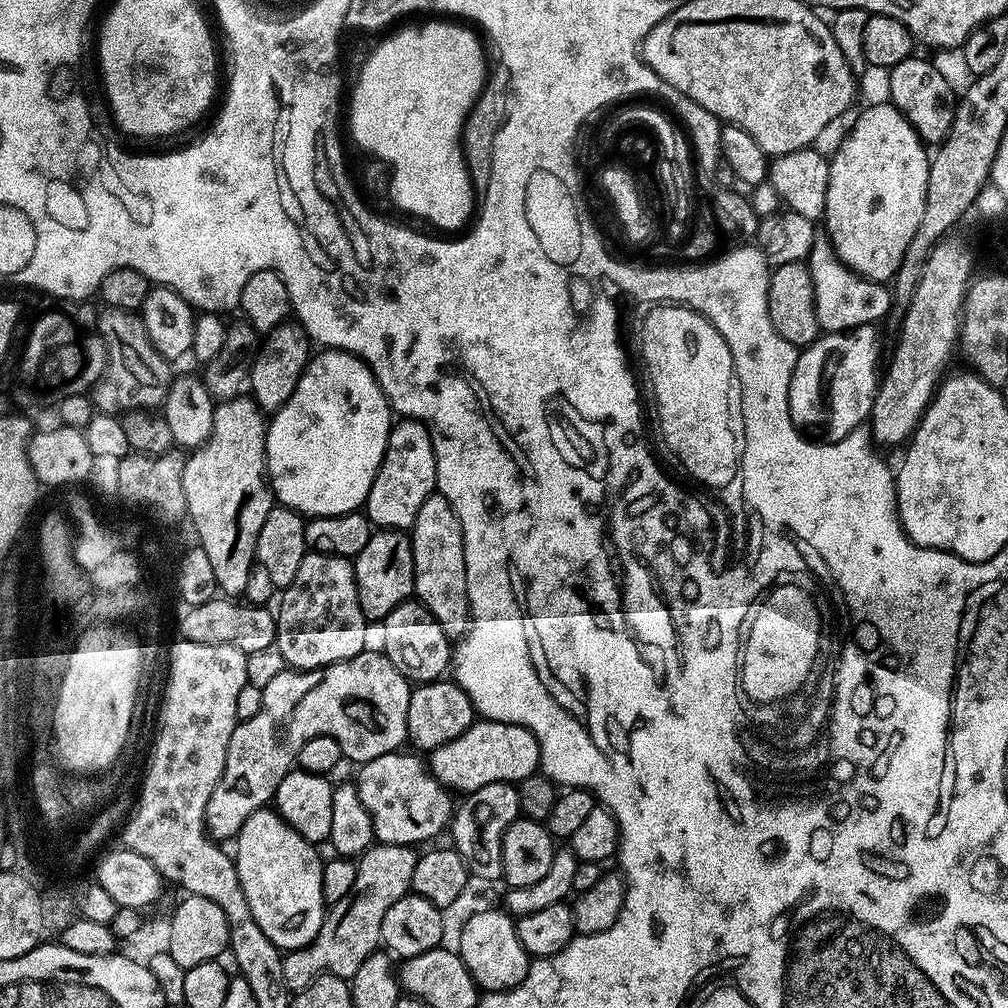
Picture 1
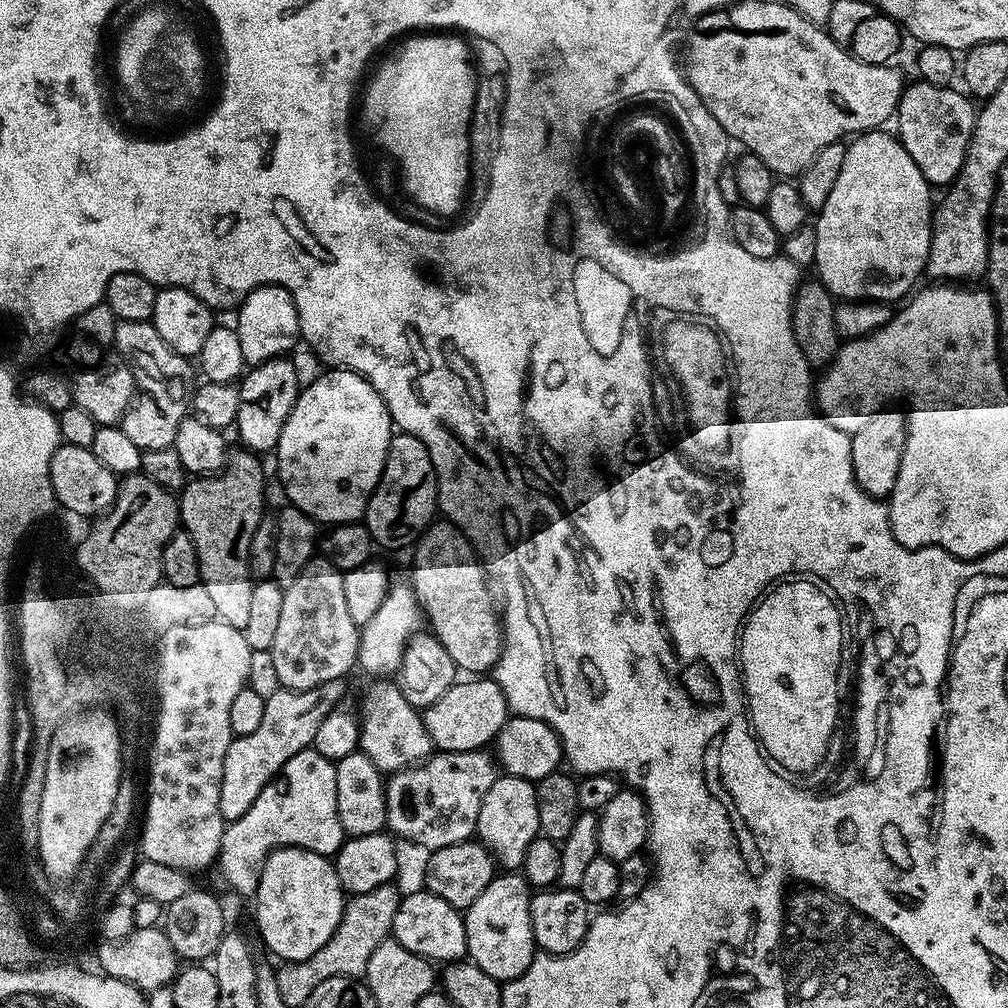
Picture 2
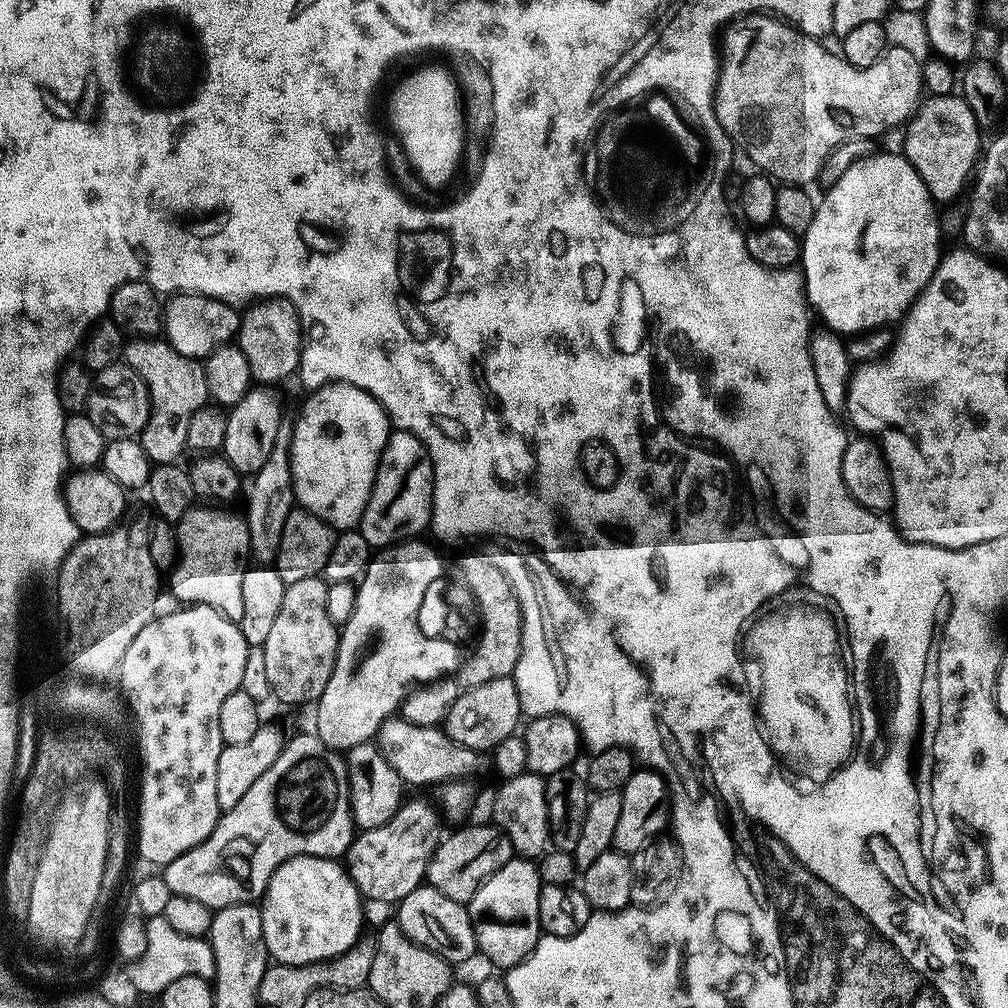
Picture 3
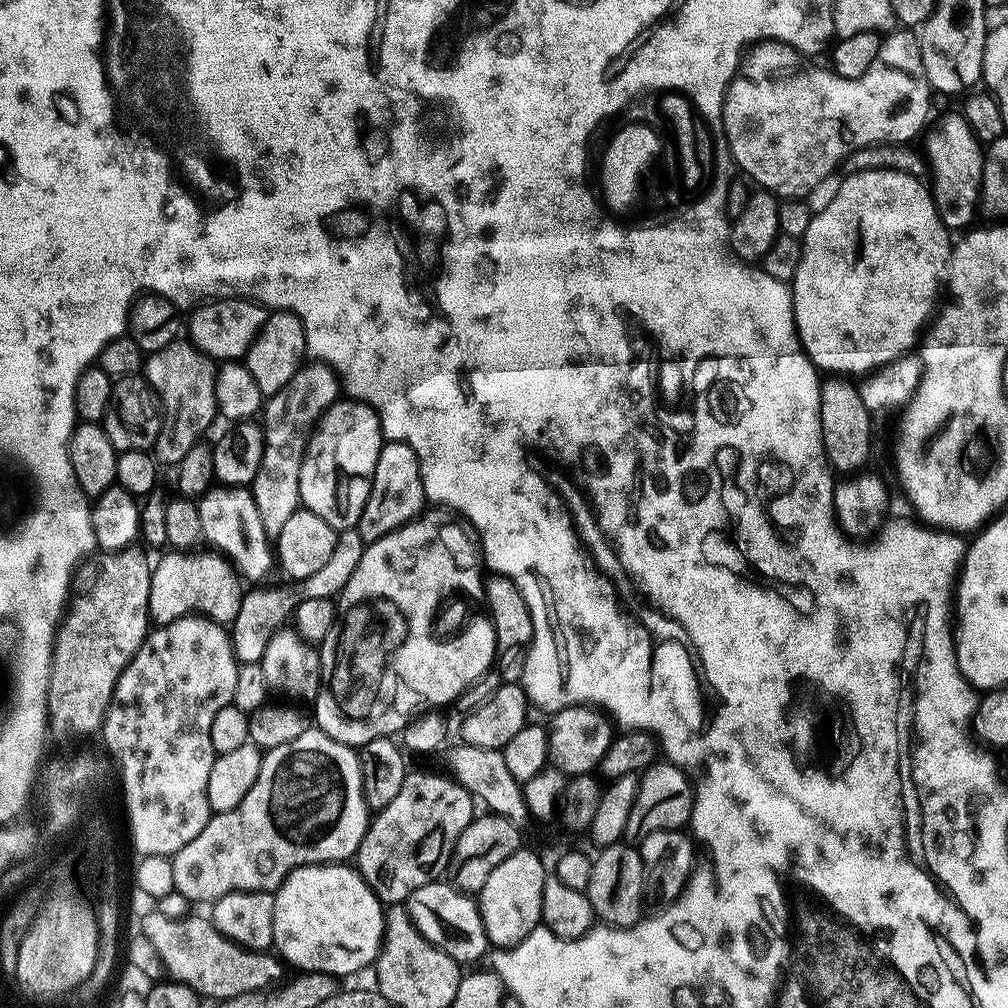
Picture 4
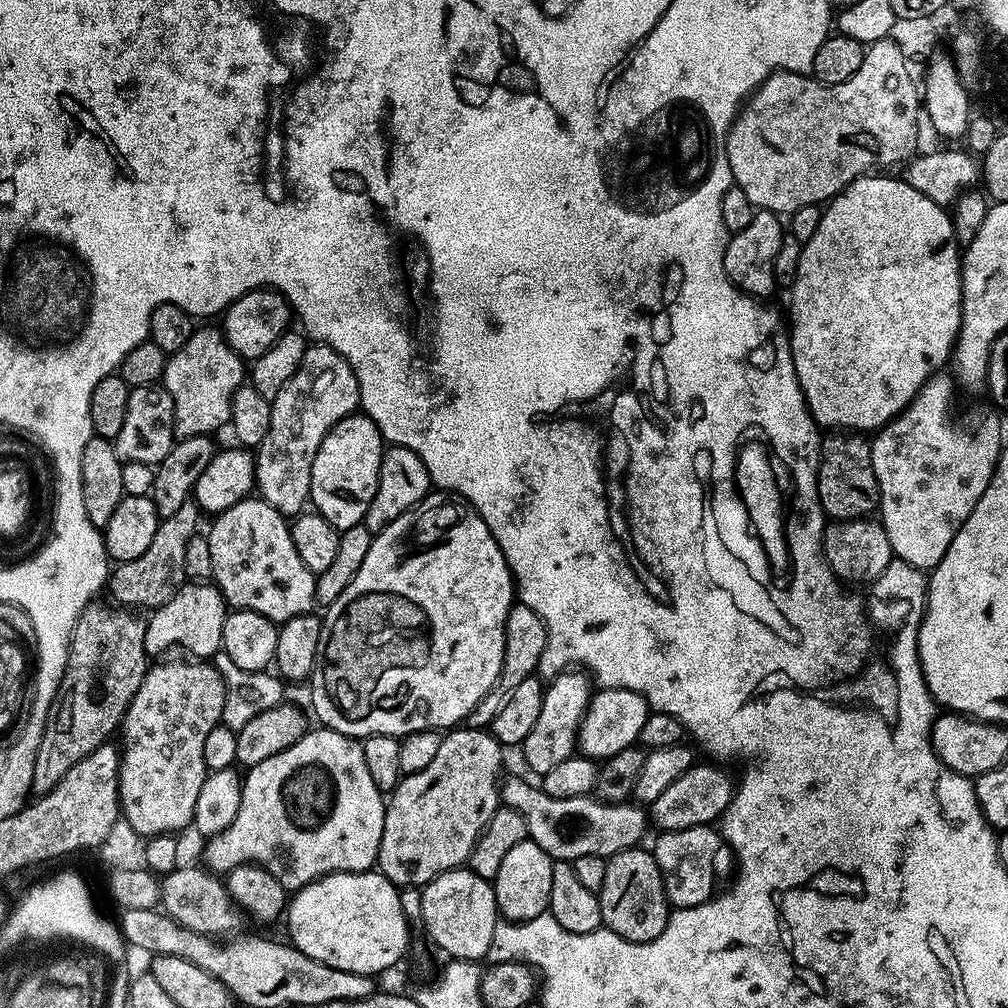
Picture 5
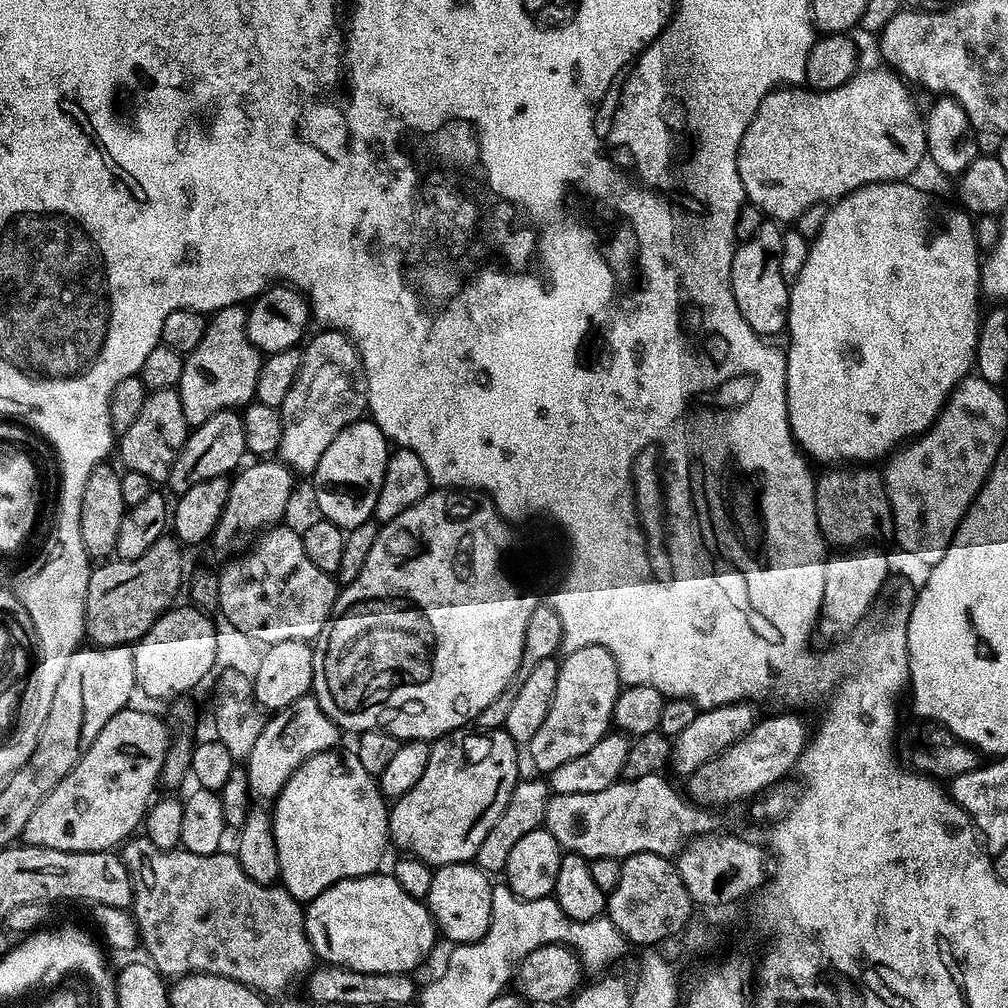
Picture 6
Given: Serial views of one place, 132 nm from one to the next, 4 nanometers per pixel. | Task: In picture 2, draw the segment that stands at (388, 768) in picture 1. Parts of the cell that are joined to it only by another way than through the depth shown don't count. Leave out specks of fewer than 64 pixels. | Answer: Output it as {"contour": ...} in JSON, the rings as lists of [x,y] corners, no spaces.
{"contour":[[[491,751],[441,752],[401,772],[387,777],[387,831],[401,841],[413,840],[427,850],[445,848],[476,836],[478,810],[486,790],[494,786],[498,775],[498,761]]]}

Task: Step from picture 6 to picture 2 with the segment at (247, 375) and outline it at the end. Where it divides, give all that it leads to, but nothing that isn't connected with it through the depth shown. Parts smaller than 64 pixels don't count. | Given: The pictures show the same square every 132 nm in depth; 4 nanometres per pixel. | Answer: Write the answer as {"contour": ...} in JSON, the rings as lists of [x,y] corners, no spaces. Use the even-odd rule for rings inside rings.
{"contour":[[[151,322],[117,323],[114,330],[116,339],[114,348],[132,366],[132,371],[139,374],[138,388],[152,400],[137,399],[129,408],[118,427],[125,432],[134,445],[142,453],[150,450],[171,448],[174,438],[178,434],[178,426],[190,414],[192,394],[198,387],[198,376],[190,365],[189,357],[178,354],[158,334],[158,330]],[[193,372],[193,373],[192,373]],[[144,375],[144,376],[143,376]]]}

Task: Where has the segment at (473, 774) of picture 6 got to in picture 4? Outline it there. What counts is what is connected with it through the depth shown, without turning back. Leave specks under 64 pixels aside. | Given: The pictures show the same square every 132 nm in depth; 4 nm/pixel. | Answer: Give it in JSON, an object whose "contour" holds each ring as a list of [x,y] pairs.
{"contour":[[[409,771],[394,802],[371,817],[354,864],[381,904],[405,903],[414,890],[449,871],[454,846],[474,818],[474,797],[459,780],[448,776],[440,772]]]}

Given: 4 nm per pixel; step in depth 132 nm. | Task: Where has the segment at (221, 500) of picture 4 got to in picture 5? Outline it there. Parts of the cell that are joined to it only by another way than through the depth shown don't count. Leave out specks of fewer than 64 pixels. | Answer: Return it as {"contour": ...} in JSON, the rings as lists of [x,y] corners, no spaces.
{"contour":[[[249,498],[230,506],[230,510],[219,513],[215,517],[212,529],[206,532],[210,546],[210,558],[214,561],[212,580],[224,596],[224,603],[229,609],[254,610],[254,614],[262,614],[273,620],[278,626],[290,618],[309,615],[316,604],[316,577],[298,558],[298,550],[294,550],[294,538],[289,521],[274,506],[270,506],[263,498]]]}

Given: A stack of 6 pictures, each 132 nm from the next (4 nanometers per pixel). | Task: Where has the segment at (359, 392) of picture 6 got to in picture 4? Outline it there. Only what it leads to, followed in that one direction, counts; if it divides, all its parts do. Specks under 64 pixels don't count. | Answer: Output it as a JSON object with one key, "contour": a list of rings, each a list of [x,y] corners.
{"contour":[[[305,363],[286,382],[278,394],[267,397],[262,409],[264,449],[258,474],[253,478],[250,491],[258,506],[262,526],[270,538],[275,538],[283,524],[294,514],[300,503],[300,471],[308,440],[327,408],[332,407],[342,396],[342,381],[329,364]]]}

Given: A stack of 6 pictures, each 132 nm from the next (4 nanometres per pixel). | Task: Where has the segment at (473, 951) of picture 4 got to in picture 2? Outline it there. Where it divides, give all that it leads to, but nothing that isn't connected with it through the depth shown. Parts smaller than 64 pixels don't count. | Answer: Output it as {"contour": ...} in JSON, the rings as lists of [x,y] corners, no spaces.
{"contour":[[[419,890],[413,896],[405,895],[401,899],[398,910],[394,914],[391,939],[397,940],[406,950],[424,957],[433,962],[455,962],[465,959],[468,947],[466,946],[466,926],[461,909],[450,906],[433,892]]]}

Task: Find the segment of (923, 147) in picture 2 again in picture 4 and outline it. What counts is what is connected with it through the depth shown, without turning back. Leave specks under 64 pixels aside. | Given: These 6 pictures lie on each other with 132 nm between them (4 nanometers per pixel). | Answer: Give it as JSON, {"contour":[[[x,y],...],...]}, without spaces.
{"contour":[[[948,114],[943,117],[944,120],[932,133],[929,131],[928,136],[928,152],[926,151],[926,164],[930,169],[930,176],[932,172],[933,184],[930,184],[930,191],[932,193],[932,200],[936,203],[938,210],[938,218],[950,230],[968,230],[973,227],[974,221],[972,219],[976,216],[976,208],[981,207],[982,201],[980,199],[980,187],[982,186],[982,170],[984,169],[984,154],[982,151],[982,144],[979,142],[972,132],[967,121],[963,115]]]}

